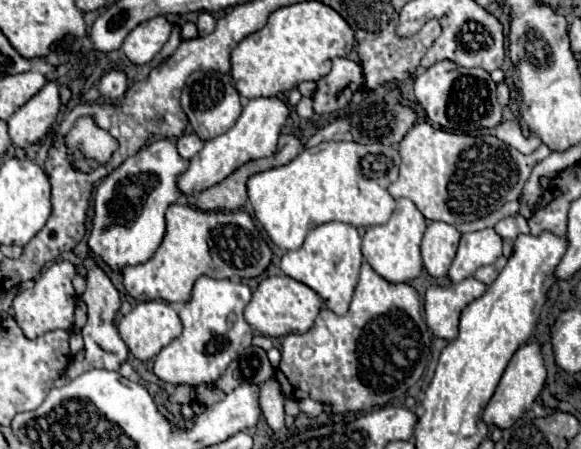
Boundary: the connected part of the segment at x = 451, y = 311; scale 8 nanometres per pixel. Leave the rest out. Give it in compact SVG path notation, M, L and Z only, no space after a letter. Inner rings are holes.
M464 278L456 284L432 284L424 298L424 316L434 336L444 340L456 338L460 312L486 292L486 284L476 278Z

